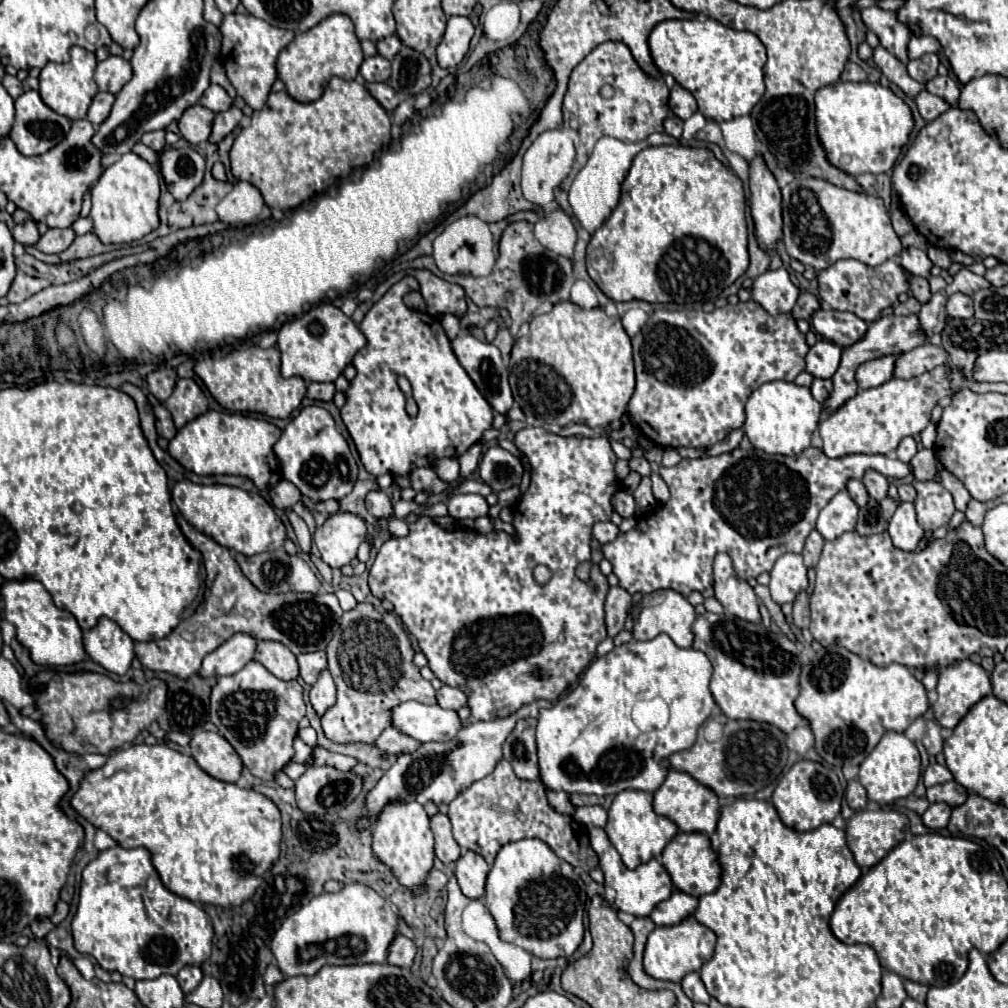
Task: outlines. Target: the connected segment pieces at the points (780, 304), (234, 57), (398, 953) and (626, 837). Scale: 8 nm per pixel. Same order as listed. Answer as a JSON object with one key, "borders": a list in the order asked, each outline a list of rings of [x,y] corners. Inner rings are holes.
{"borders":[[[[781,267],[777,271],[765,271],[759,275],[753,281],[751,297],[771,315],[789,313],[799,299],[799,287],[793,285],[787,269]]],[[[229,13],[223,17],[223,23],[219,25],[219,31],[223,35],[223,47],[221,47],[221,63],[225,67],[227,79],[237,89],[237,95],[245,99],[245,103],[251,109],[263,109],[267,103],[271,85],[277,79],[277,57],[279,53],[293,41],[295,33],[287,29],[279,29],[269,25],[263,19],[257,19],[249,13]]],[[[397,935],[395,941],[391,943],[389,959],[387,959],[387,961],[389,961],[391,965],[403,967],[403,969],[411,969],[413,959],[415,959],[415,953],[417,953],[417,947],[413,945],[413,941],[409,941],[409,939],[403,937],[403,935]]],[[[627,789],[621,791],[611,807],[609,807],[609,821],[605,825],[605,831],[609,835],[609,841],[619,851],[623,863],[629,869],[635,869],[641,863],[647,863],[649,859],[659,859],[663,847],[675,837],[677,825],[663,815],[657,815],[653,809],[653,795],[647,791],[635,791]]]]}

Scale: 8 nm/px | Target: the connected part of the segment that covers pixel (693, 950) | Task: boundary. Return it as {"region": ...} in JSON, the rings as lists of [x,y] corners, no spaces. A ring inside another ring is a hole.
{"region":[[[693,915],[685,917],[681,923],[671,927],[655,927],[645,945],[645,971],[655,979],[679,983],[687,973],[699,971],[701,965],[713,957],[715,939],[715,933],[709,927],[701,925]]]}

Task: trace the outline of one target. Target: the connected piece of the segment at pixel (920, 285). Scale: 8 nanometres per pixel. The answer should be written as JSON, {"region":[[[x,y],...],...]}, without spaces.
{"region":[[[909,275],[907,281],[909,281],[909,289],[911,289],[911,293],[919,299],[919,303],[925,303],[925,301],[931,297],[927,279],[923,279],[923,277],[915,277],[915,275]]]}

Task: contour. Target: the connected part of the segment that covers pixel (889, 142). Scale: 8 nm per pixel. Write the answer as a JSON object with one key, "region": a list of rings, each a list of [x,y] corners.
{"region":[[[835,83],[821,87],[815,95],[817,133],[829,161],[849,175],[891,171],[915,127],[911,107],[889,87],[879,83]]]}

